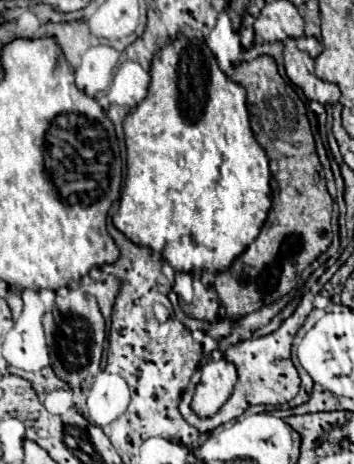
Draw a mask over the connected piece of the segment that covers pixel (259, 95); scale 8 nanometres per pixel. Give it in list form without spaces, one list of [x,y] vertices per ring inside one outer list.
[[[261,55],[249,63],[239,63],[231,79],[245,87],[255,139],[265,155],[277,163],[277,173],[271,175],[275,185],[273,205],[259,237],[225,273],[215,275],[213,287],[219,295],[219,303],[225,307],[227,317],[235,321],[285,297],[297,285],[301,271],[327,251],[331,245],[333,199],[327,193],[323,167],[315,153],[305,103],[279,75],[275,59]]]

